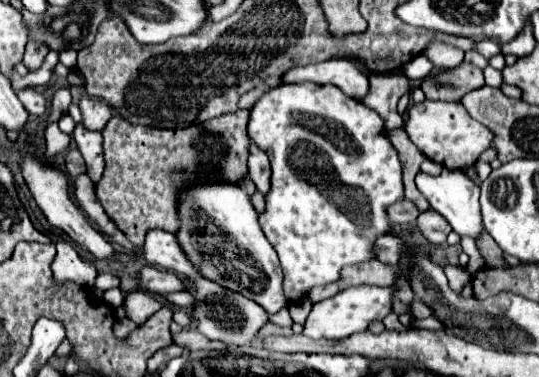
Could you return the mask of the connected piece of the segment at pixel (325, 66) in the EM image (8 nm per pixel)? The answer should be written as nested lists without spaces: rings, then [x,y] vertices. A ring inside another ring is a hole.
[[[325,60],[309,66],[293,66],[283,74],[283,84],[311,80],[317,84],[335,84],[351,98],[367,94],[367,76],[361,74],[349,60]]]

